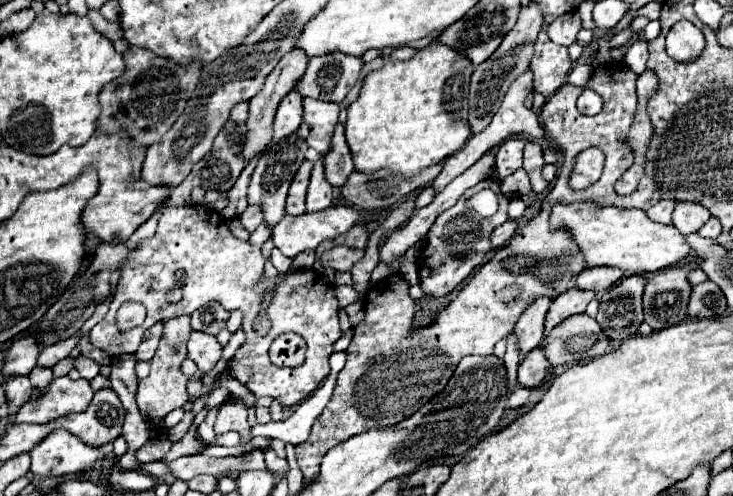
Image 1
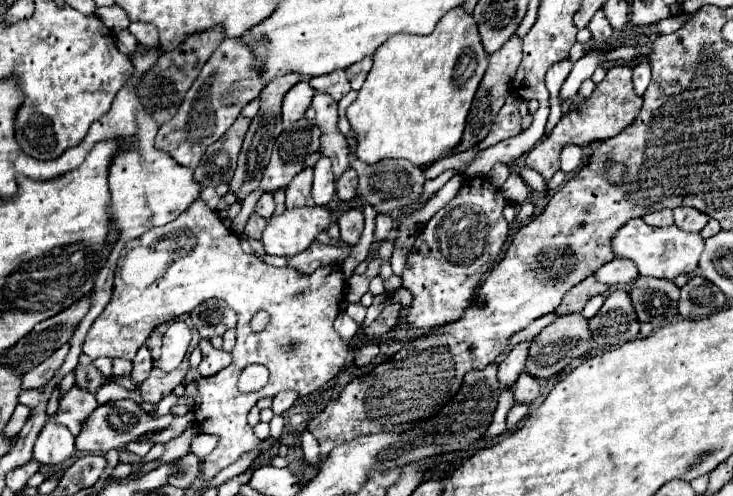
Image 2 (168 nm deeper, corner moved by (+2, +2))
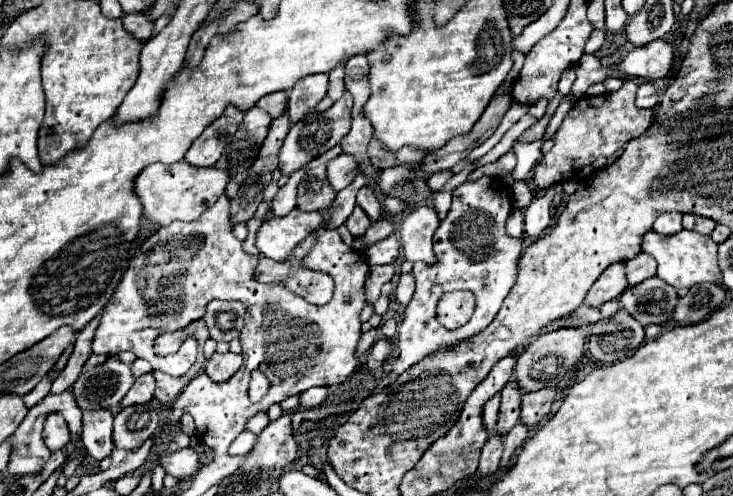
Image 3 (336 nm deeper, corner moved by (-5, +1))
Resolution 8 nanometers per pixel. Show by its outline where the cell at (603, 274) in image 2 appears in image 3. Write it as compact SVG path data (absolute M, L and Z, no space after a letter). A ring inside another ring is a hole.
M640 253L638 257L626 261L626 277L628 277L628 283L630 285L638 285L642 283L644 279L656 275L656 261L654 257L650 257L648 253Z

